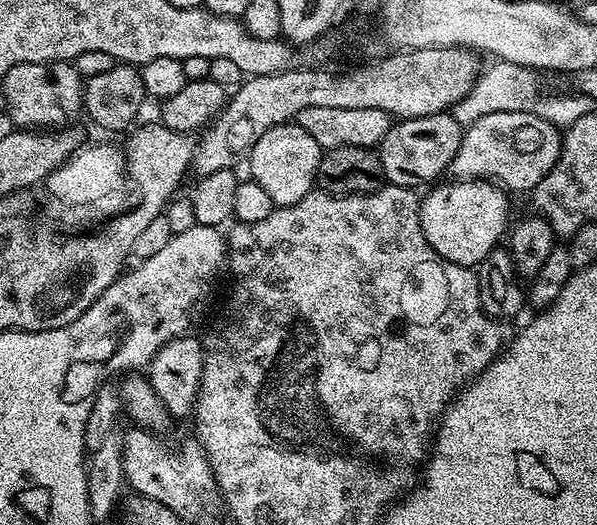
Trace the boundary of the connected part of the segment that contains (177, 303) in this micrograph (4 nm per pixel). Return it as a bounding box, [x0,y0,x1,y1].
[61,223,226,370]

